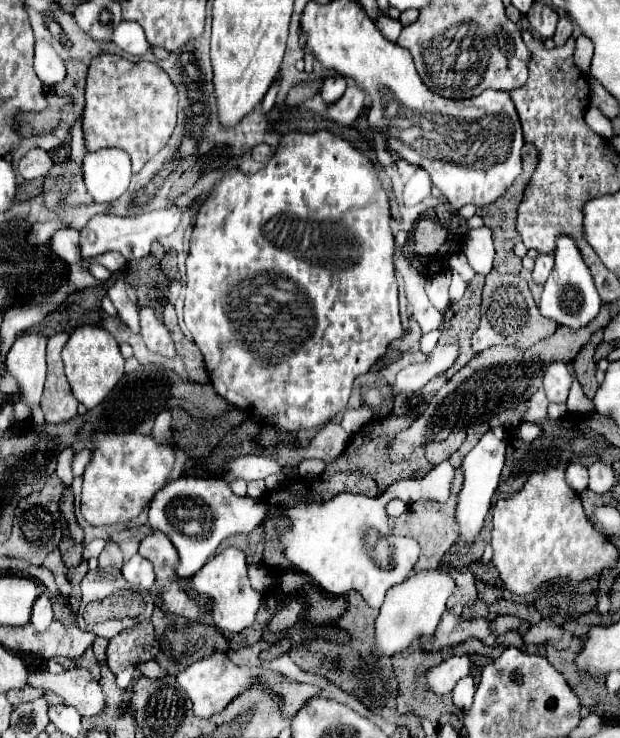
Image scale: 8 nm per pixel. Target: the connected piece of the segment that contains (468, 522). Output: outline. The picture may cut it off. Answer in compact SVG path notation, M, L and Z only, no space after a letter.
M491 429L487 431L481 441L465 455L463 463L461 463L461 471L463 471L463 487L457 495L457 503L455 503L455 521L459 525L459 533L457 533L457 545L473 545L479 531L483 529L483 519L489 511L491 505L491 497L497 489L499 483L499 475L503 469L503 461L505 461L505 447L507 447L507 433L503 429Z

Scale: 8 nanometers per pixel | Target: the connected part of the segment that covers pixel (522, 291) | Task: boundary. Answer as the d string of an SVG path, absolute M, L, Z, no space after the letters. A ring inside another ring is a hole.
M495 269L487 275L485 287L483 287L483 303L481 303L481 323L477 331L473 333L471 347L473 351L483 351L487 347L495 345L513 345L519 349L529 349L531 345L543 341L545 337L553 335L557 329L557 323L551 319L545 319L527 287L527 281L521 275L499 275Z

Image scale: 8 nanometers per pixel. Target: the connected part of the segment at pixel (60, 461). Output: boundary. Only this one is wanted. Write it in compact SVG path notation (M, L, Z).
M71 448L62 450L56 457L55 475L65 485L71 485L71 481L73 481L73 475L71 475L71 457L73 457L73 450Z

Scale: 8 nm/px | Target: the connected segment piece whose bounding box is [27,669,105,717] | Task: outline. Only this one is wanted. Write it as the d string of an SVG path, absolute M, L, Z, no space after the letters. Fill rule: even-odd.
M67 669L59 675L49 671L33 671L27 677L27 685L57 693L65 705L79 709L83 717L99 715L105 707L99 683L85 669Z

